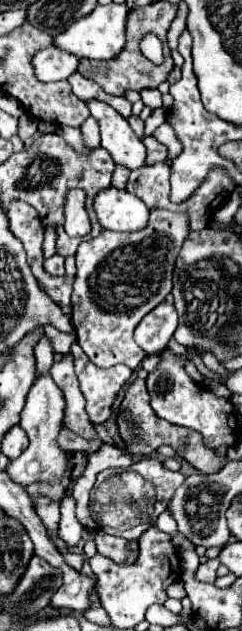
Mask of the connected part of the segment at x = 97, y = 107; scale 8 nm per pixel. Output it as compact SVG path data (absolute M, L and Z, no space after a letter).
M87 100L85 104L99 124L101 146L111 154L115 164L123 164L129 170L143 166L145 148L143 142L131 130L129 122L119 112L115 112L115 108L101 100Z

